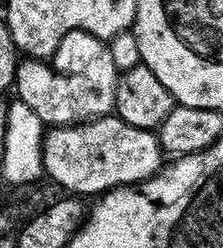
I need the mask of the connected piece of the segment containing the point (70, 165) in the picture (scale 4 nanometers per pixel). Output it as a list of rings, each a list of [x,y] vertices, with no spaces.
[[[116,115],[95,117],[79,125],[55,125],[45,135],[44,176],[69,195],[100,195],[120,185],[136,185],[152,177],[162,165],[156,132],[131,127]]]

